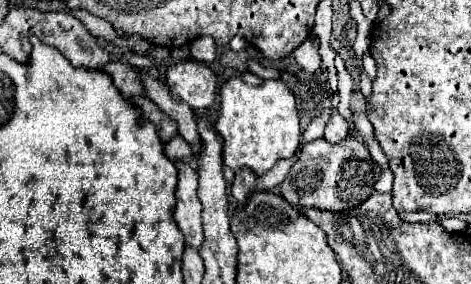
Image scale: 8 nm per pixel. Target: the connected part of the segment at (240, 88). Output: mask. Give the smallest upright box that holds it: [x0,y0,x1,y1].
[214,72,302,176]

